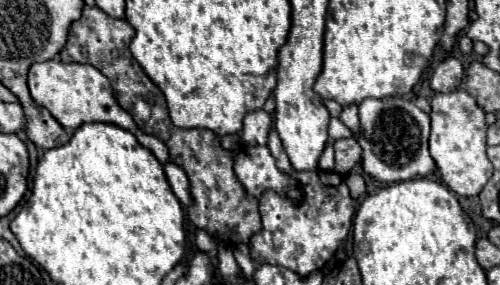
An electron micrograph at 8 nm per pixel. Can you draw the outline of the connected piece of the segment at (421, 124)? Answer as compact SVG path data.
M368 98L360 106L360 132L356 136L362 148L362 170L380 182L402 182L416 176L428 176L436 164L428 152L430 118L412 102L402 98Z

